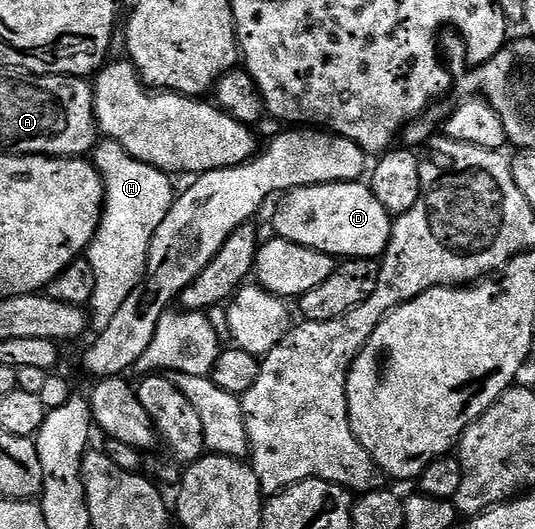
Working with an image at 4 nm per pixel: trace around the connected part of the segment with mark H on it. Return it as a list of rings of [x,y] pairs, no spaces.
[[[104,139],[102,144],[94,149],[93,163],[103,177],[103,219],[99,221],[99,232],[91,239],[85,253],[86,260],[97,274],[95,297],[89,305],[89,324],[96,333],[103,332],[105,326],[113,322],[117,310],[121,310],[129,294],[137,290],[146,276],[147,255],[157,234],[157,226],[165,222],[165,214],[169,214],[175,205],[177,195],[177,188],[171,185],[172,177],[168,173],[133,158],[115,140]]]

